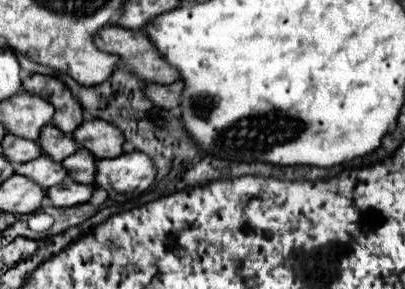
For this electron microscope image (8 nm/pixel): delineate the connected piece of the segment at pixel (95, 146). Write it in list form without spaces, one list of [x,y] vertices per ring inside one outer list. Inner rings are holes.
[[[105,120],[83,122],[73,132],[73,138],[99,158],[115,158],[123,154],[123,132]]]

